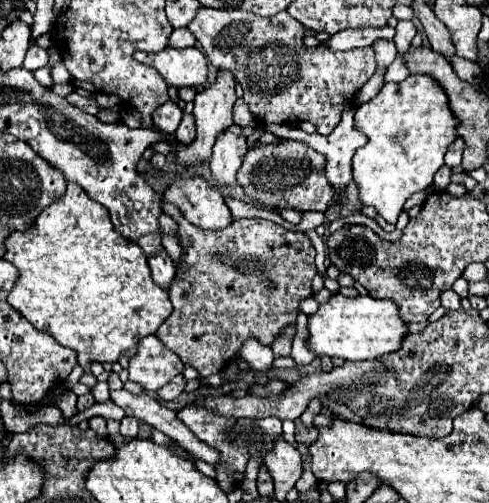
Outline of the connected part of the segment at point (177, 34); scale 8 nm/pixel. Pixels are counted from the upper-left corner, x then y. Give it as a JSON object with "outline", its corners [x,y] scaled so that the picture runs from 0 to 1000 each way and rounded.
{"outline":[[[382,54],[354,58],[354,66],[346,74],[346,93],[378,97],[378,93],[395,93],[395,89],[399,89],[399,74],[395,74],[395,66]]]}

